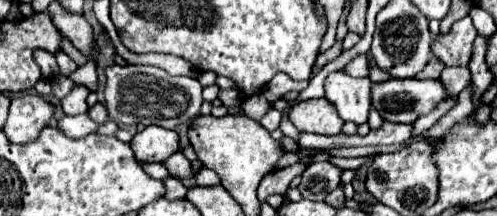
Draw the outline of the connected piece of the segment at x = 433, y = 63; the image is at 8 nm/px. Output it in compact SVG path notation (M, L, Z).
M431 58L426 67L416 75L416 78L420 80L439 78L439 74L441 74L441 70L443 70L443 68L445 68L445 64L441 64L441 60L437 60L437 58Z

